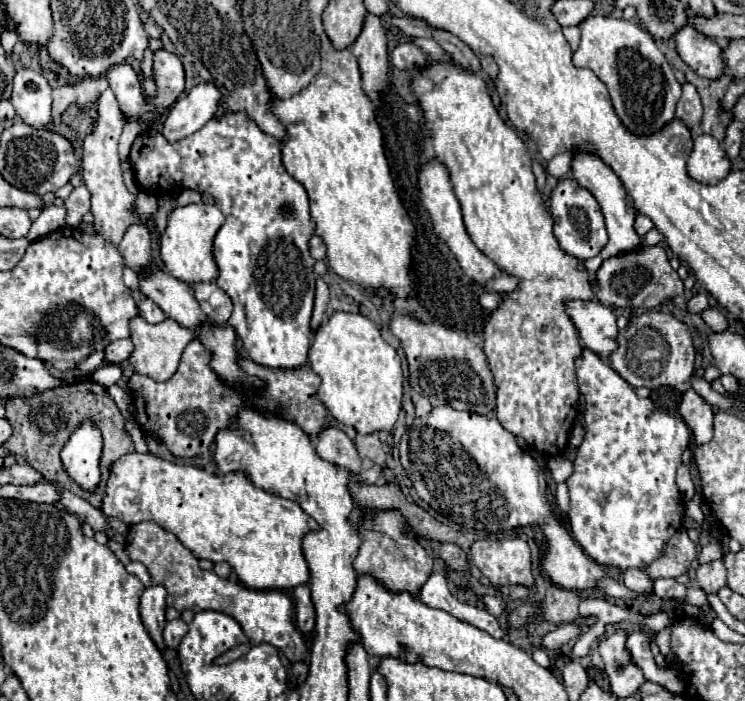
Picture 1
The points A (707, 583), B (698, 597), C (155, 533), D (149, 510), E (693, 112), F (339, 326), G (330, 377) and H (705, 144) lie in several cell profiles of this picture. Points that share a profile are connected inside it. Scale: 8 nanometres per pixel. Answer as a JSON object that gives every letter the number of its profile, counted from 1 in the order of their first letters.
{"A":1,"B":2,"C":3,"D":4,"E":5,"F":6,"G":6,"H":7}

